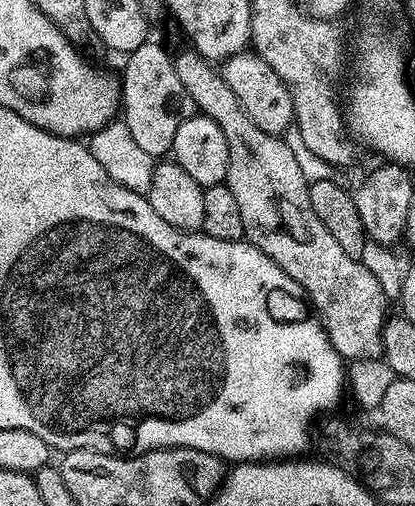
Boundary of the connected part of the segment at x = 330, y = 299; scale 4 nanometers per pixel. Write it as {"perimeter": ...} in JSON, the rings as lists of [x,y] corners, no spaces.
{"perimeter":[[[187,48],[184,54],[176,53],[174,59],[177,77],[181,79],[181,84],[185,84],[185,92],[193,96],[193,104],[198,113],[213,120],[213,124],[221,128],[225,144],[229,144],[229,172],[225,184],[237,199],[243,238],[261,252],[265,252],[265,256],[273,259],[297,283],[298,289],[304,295],[307,293],[311,297],[316,310],[314,313],[322,322],[336,352],[344,360],[379,358],[383,352],[383,328],[389,317],[389,299],[382,291],[381,284],[377,282],[377,277],[369,272],[360,259],[345,256],[345,251],[341,249],[341,244],[337,244],[337,240],[333,240],[329,228],[325,228],[325,224],[317,220],[317,212],[313,212],[313,204],[309,204],[309,183],[301,174],[300,165],[297,164],[285,138],[278,134],[261,132],[261,128],[257,128],[257,124],[253,124],[253,120],[245,116],[241,104],[237,104],[237,96],[233,96],[229,84],[225,84],[222,73],[208,59],[196,54],[194,49]]]}

